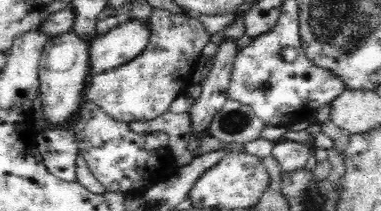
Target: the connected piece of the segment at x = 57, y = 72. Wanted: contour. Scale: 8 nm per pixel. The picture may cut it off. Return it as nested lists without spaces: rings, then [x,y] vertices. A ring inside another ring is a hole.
[[[63,32],[47,41],[40,58],[40,97],[41,115],[46,118],[49,127],[66,123],[83,106],[80,100],[84,90],[86,70],[89,65],[89,52],[92,43],[79,38],[74,32]]]

